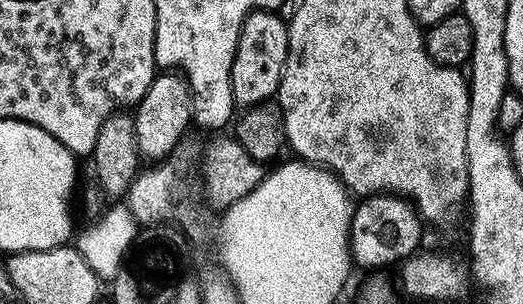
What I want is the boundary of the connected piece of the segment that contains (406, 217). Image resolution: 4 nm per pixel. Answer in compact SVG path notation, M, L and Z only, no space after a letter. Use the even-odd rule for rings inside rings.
M375 193L373 197L361 198L353 206L350 215L350 256L355 266L363 265L366 271L382 271L385 265L397 266L419 248L422 241L424 222L418 216L418 210L405 196L393 193Z

